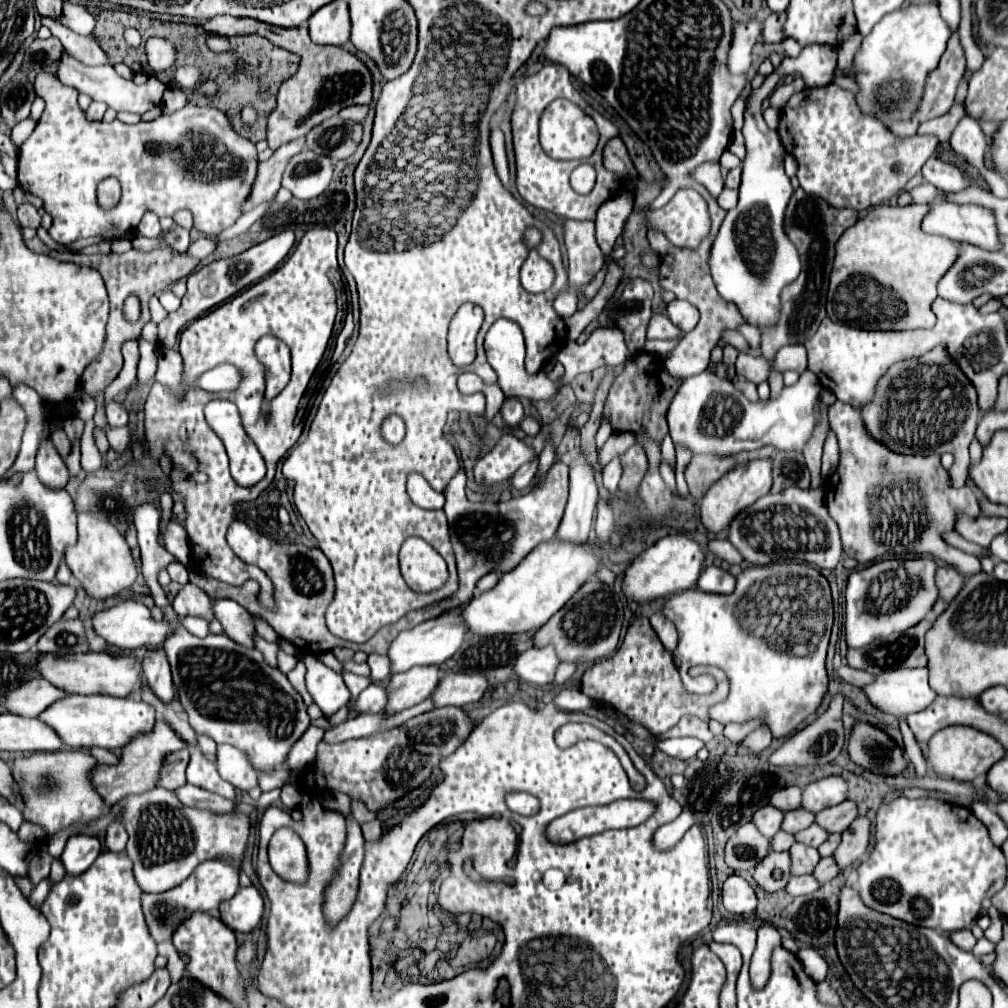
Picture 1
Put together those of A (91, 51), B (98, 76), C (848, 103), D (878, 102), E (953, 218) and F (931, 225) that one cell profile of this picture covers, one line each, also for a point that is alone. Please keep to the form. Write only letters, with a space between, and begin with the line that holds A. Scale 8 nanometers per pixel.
A
B
C
D
E F

